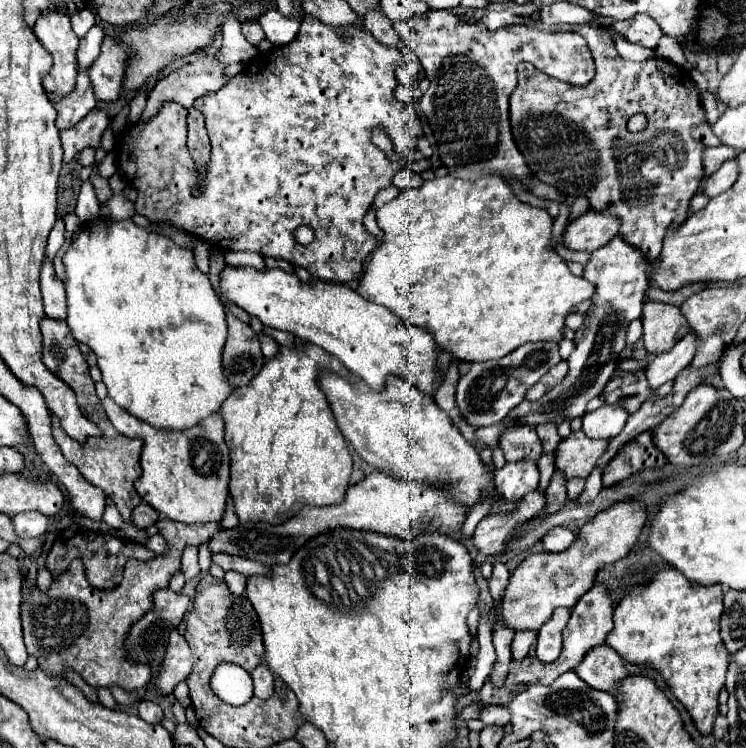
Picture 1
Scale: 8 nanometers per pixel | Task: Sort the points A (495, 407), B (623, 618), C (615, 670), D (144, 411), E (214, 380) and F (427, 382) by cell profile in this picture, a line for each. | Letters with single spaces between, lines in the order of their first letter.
A
B
C
D E
F

